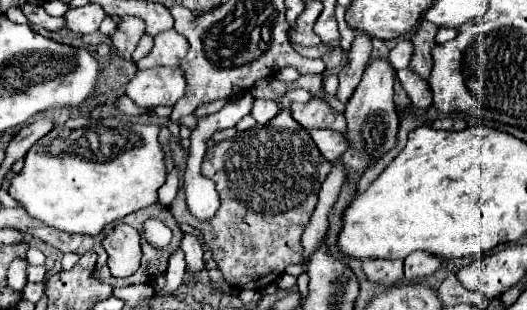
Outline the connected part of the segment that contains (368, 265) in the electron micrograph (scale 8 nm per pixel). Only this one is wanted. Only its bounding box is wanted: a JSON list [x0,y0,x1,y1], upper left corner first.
[362,260,402,286]

